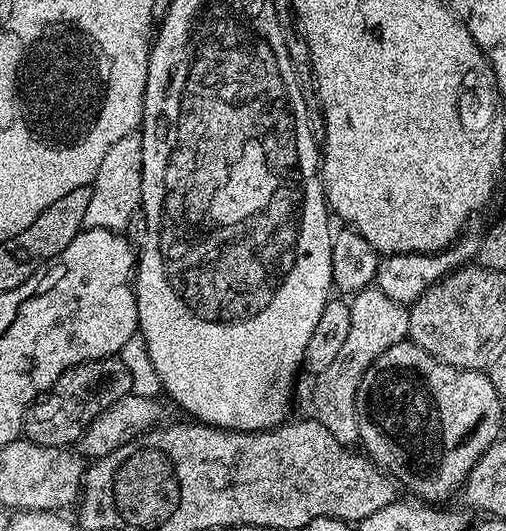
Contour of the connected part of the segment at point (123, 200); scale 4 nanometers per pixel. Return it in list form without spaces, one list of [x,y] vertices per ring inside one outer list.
[[[140,132],[123,135],[103,155],[99,171],[91,186],[91,204],[87,206],[84,228],[124,230],[131,219],[131,211],[141,208],[141,188],[143,187],[143,143]]]

